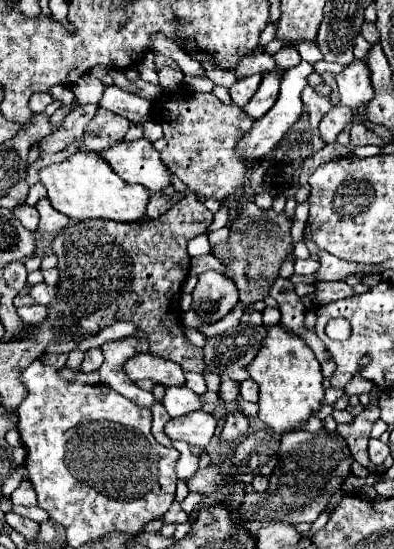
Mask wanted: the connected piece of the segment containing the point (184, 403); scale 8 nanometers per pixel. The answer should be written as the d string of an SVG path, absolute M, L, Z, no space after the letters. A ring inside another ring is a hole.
M181 386L181 388L167 388L165 398L163 398L163 406L171 418L179 418L179 416L185 416L189 412L201 410L203 402L201 402L199 394Z

